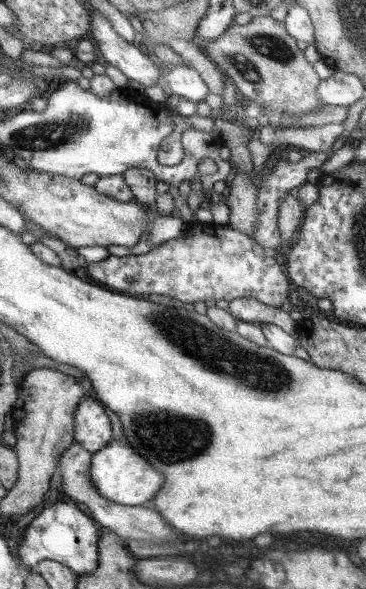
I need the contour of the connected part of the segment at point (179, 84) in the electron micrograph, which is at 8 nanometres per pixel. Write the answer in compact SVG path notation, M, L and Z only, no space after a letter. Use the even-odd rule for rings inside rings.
M178 64L167 68L166 80L173 94L178 94L189 101L200 103L210 92L205 79L193 67Z

